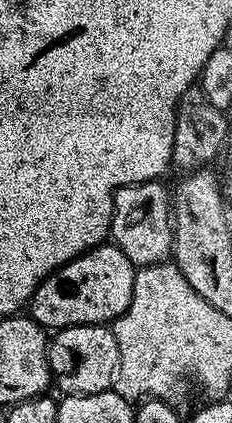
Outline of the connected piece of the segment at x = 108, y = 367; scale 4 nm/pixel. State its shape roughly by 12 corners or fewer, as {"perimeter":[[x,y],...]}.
{"perimeter":[[108,325],[58,329],[49,368],[66,395],[108,391],[118,340]]}

